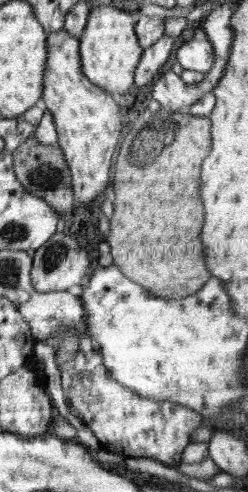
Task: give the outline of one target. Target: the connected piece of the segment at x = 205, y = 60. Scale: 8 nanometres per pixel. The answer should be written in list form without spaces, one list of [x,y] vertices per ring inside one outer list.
[[[192,38],[176,50],[176,60],[183,69],[206,75],[214,66],[215,53],[209,40]]]

